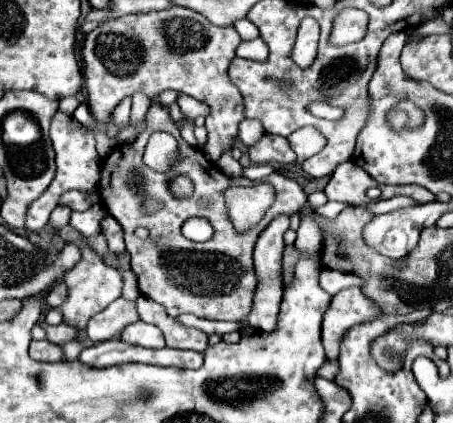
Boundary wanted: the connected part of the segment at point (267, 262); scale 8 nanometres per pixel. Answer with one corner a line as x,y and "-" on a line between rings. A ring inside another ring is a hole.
279,216
273,220
259,236
255,244
255,254
253,254
253,264
255,264
255,274
257,274
257,290
253,296
253,308
247,316
247,322
251,328
261,330
261,332
271,332
275,328
277,312
279,312
279,302
281,302
281,292
283,292
283,280
281,280
281,260
283,260
283,232
289,228
289,218

